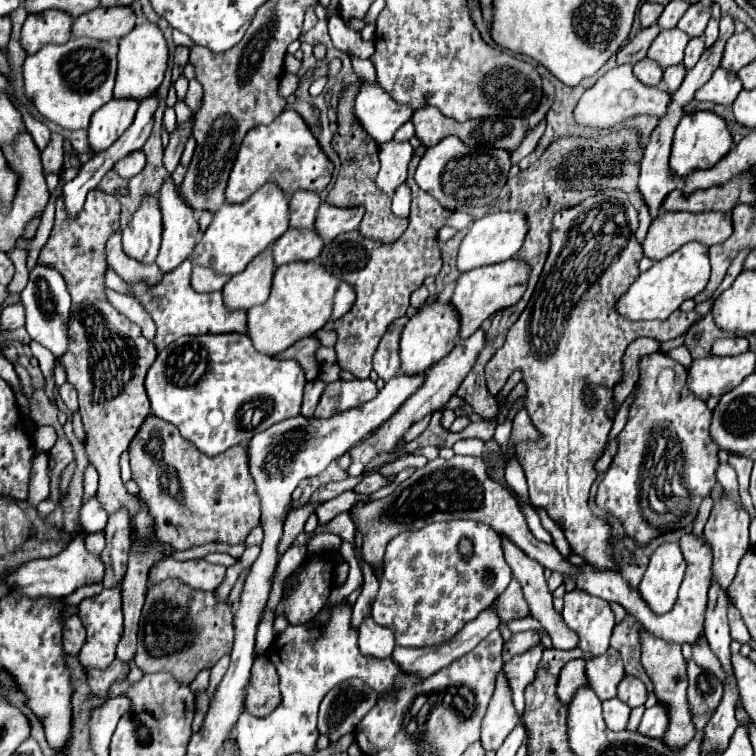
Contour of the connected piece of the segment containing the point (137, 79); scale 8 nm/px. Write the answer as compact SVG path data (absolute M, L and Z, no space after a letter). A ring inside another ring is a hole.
M144 21L142 25L136 25L128 35L124 35L120 39L114 99L142 101L144 97L148 97L148 93L156 93L162 79L164 79L166 61L168 61L168 47L166 47L164 35L158 29L158 25L154 25L150 21Z

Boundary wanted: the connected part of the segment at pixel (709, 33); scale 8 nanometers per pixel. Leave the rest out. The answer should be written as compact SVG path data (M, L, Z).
M712 3L712 17L710 17L710 23L708 23L706 31L704 31L706 47L710 47L718 39L718 21L720 21L720 5Z

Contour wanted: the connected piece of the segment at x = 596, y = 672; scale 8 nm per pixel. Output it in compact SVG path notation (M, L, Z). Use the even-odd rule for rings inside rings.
M608 649L604 655L586 661L586 677L588 685L600 697L600 701L616 697L616 685L624 677L624 665L620 661L620 653L616 649Z

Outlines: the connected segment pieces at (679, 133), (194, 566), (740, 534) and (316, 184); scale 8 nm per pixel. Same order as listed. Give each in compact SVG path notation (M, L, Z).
M710 111L688 113L680 119L680 123L676 127L676 133L674 133L670 169L678 177L688 177L688 173L694 173L698 169L708 169L708 167L716 165L730 151L730 145L732 145L732 137L730 137L726 121L722 117L718 117Z
M168 559L168 561L162 561L160 565L155 565L150 569L148 584L154 585L164 579L173 577L184 581L192 589L214 591L222 583L224 573L226 573L224 565L212 565L204 559L194 559L194 561Z
M724 499L720 503L714 503L710 519L708 519L706 527L704 527L704 539L708 541L708 545L712 549L712 583L720 585L720 589L724 589L724 591L734 581L740 559L750 549L748 525L750 525L750 517L744 511L744 507L738 507L730 499Z
M286 109L270 125L258 125L246 133L228 177L226 201L248 201L266 183L278 185L280 191L288 197L296 191L322 193L332 179L332 169L334 167L330 159L320 149L304 119L294 109Z

